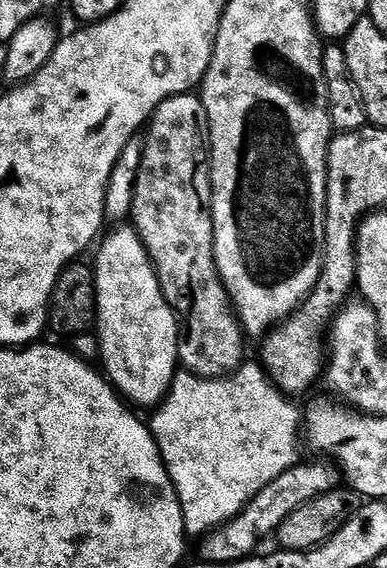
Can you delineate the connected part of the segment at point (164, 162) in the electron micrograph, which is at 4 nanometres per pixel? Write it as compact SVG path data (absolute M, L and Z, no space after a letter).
M195 92L179 93L168 97L154 110L143 134L144 154L138 171L132 200L131 224L148 248L152 265L162 287L166 303L174 311L176 322L180 324L178 343L179 364L187 372L200 377L221 377L235 373L245 364L245 334L240 327L240 319L229 298L228 289L216 270L214 253L214 223L212 222L212 172L208 144L208 109L196 98Z

